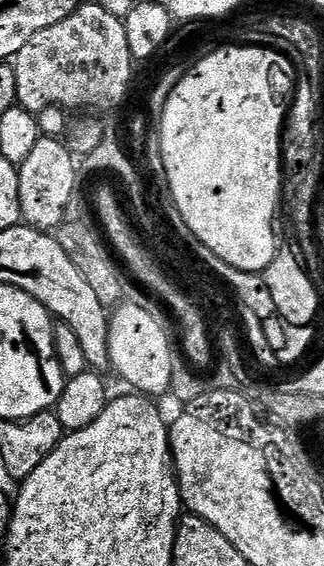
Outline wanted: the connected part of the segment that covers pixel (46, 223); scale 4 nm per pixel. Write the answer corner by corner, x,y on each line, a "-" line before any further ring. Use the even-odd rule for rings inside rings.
38,138
31,155
19,166
20,206
23,221
38,230
47,232
61,226
64,212
75,197
75,157
61,139

